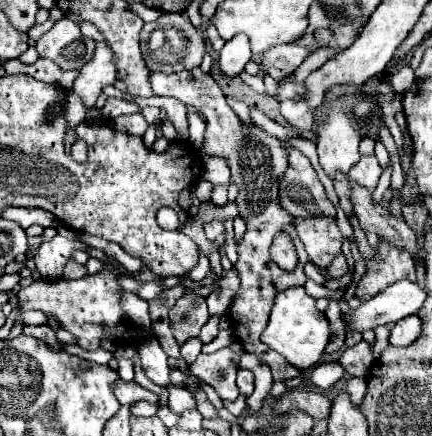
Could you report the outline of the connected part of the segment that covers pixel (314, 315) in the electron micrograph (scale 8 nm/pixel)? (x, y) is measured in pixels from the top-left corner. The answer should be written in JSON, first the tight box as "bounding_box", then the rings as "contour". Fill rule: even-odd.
{"bounding_box":[261,286,331,370],"contour":[[[301,286],[289,288],[289,290],[283,290],[277,294],[269,324],[267,324],[265,332],[261,334],[261,340],[269,348],[279,352],[283,358],[287,358],[287,362],[291,362],[295,368],[307,370],[321,360],[321,356],[329,344],[329,338],[331,338],[329,322],[327,322],[325,314],[315,308],[315,298],[311,298],[305,292],[305,288],[301,288]]]}

